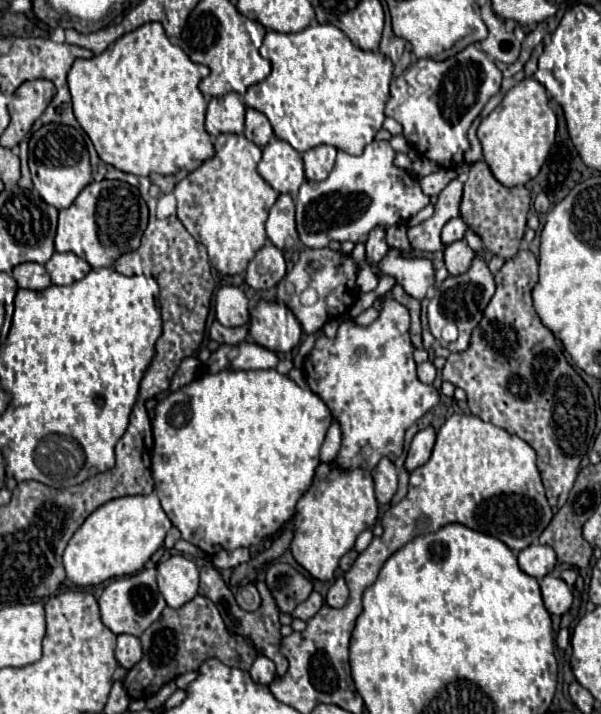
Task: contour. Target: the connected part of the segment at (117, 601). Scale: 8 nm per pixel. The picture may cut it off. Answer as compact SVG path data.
M149 567L149 569L143 569L143 571L135 573L135 575L111 581L105 587L103 595L99 597L99 609L101 609L103 625L109 627L115 635L129 633L129 635L141 637L143 629L147 629L149 625L153 625L159 619L159 615L165 609L165 605L167 603L165 603L163 595L157 589L155 567Z

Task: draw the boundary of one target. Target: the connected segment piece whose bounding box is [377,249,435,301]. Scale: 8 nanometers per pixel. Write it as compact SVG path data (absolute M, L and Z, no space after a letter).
M389 249L383 261L377 263L379 275L395 277L397 283L415 299L425 299L427 289L435 285L435 269L427 257L403 255L399 249Z

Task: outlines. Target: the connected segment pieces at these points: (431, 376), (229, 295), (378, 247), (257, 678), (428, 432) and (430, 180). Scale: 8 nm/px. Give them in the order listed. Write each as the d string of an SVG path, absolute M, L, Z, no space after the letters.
M427 361L427 363L417 365L417 377L419 377L419 381L431 385L435 381L435 367L433 367L433 363Z
M225 285L215 295L217 321L225 327L239 327L249 321L249 299L233 285Z
M373 229L367 239L367 261L377 263L387 253L387 241L385 241L385 229Z
M257 657L255 663L249 669L249 675L251 675L251 679L255 683L269 685L275 679L275 663L271 659L267 659L267 657Z
M429 425L429 427L425 427L423 431L419 431L419 433L413 437L411 449L409 449L407 461L405 461L407 471L413 471L413 469L417 469L417 467L421 467L423 463L429 461L431 449L433 449L433 445L435 445L435 433L437 433L437 431Z
M439 169L437 173L423 177L423 179L419 181L419 185L421 185L423 193L427 193L427 195L437 195L437 193L441 193L441 191L447 187L447 183L449 183L451 179L455 179L455 177L457 177L457 173L455 173L453 169Z

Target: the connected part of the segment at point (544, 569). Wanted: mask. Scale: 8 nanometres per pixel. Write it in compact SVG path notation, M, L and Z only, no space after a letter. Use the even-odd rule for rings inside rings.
M529 545L523 551L519 551L517 559L519 559L521 571L525 571L535 579L543 579L557 565L555 551L549 545Z

